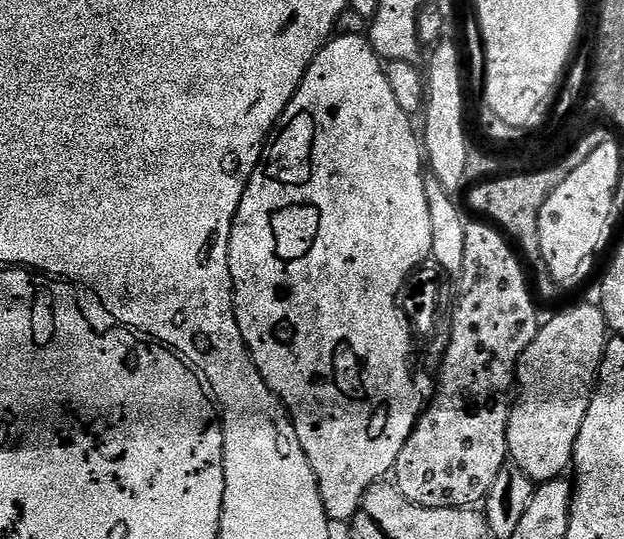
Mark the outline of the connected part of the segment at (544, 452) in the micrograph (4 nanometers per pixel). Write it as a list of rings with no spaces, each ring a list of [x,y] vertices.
[[[577,305],[574,309],[565,309],[546,320],[535,335],[531,347],[523,351],[517,362],[517,385],[519,392],[515,397],[509,415],[507,443],[508,460],[518,465],[535,483],[556,481],[573,463],[575,439],[579,439],[579,427],[587,419],[589,400],[593,397],[597,384],[597,374],[601,372],[601,360],[605,358],[607,344],[607,326],[600,308],[593,305]]]

